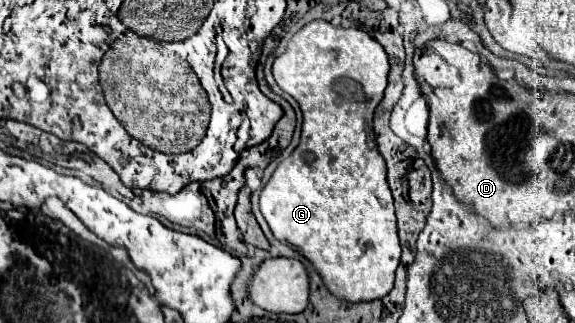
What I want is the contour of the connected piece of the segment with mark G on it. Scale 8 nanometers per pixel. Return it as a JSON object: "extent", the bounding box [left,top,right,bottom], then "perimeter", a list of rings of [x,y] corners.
{"extent":[261,20,401,302],"perimeter":[[[323,20],[309,22],[295,32],[287,44],[287,52],[277,56],[273,64],[275,82],[299,102],[305,120],[299,146],[277,166],[271,180],[261,190],[261,214],[273,236],[303,252],[321,274],[327,290],[347,302],[365,302],[387,296],[387,292],[393,290],[395,270],[401,258],[393,196],[385,178],[387,168],[377,150],[375,134],[371,132],[373,110],[383,98],[387,74],[389,60],[379,42],[363,30],[335,28]]]}

